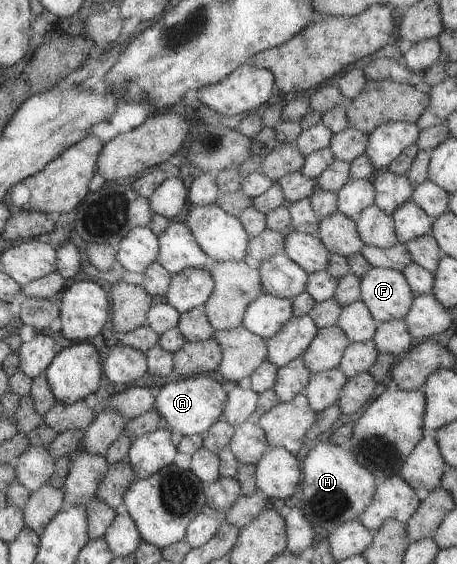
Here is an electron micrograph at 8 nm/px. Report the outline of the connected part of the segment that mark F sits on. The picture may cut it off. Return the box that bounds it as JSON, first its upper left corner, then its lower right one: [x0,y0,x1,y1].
[359,266,413,324]

